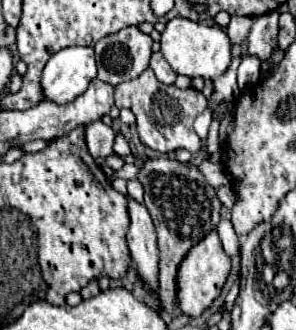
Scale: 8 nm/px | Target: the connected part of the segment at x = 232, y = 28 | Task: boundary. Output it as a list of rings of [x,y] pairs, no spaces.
[[[232,16],[230,24],[226,26],[226,34],[230,38],[232,44],[242,44],[250,32],[252,26],[252,18],[248,16]]]

